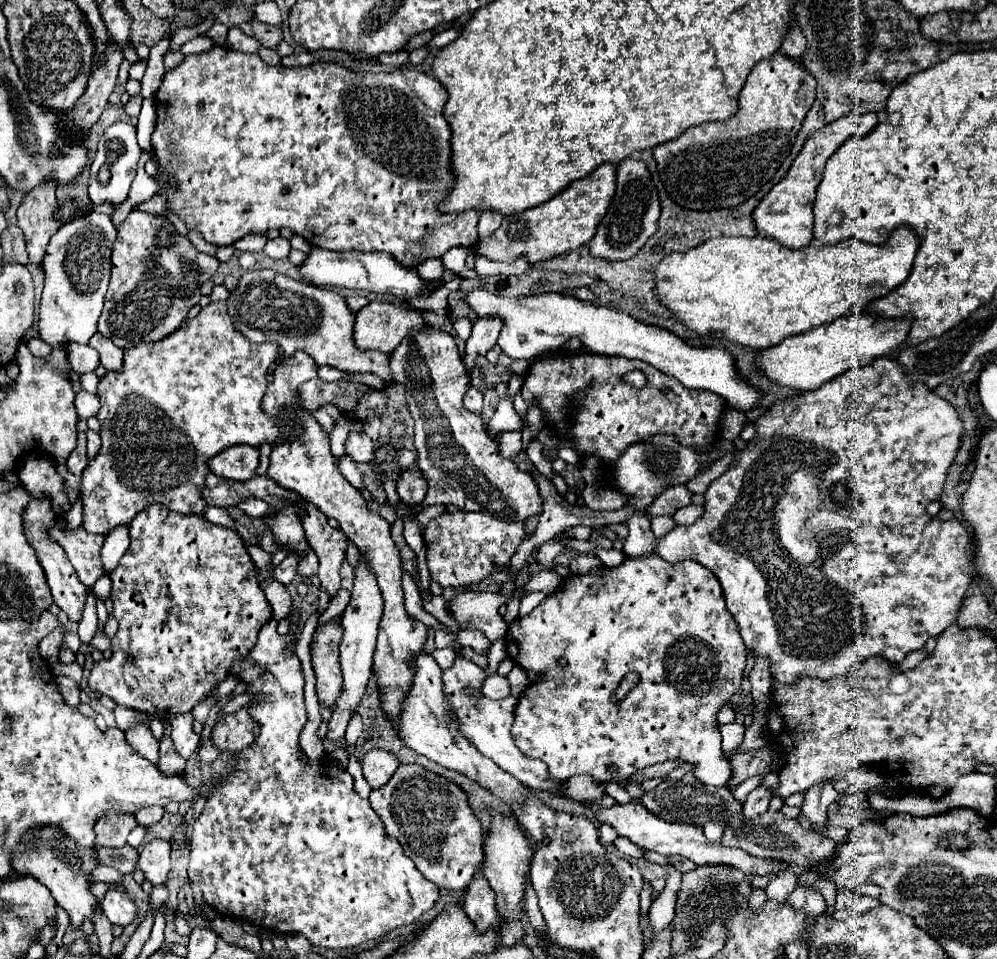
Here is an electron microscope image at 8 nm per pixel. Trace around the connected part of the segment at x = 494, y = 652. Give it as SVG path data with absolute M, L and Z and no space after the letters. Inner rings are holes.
M504 639L492 643L488 656L487 668L480 668L470 660L464 658L456 658L452 668L442 670L442 682L444 682L444 700L448 700L452 716L456 718L458 724L458 732L472 742L472 746L482 752L484 756L492 758L502 770L510 772L514 778L518 778L522 784L532 786L532 788L540 788L540 790L550 790L554 794L560 794L562 784L550 782L548 778L548 768L544 762L540 760L528 760L514 744L512 736L510 736L510 726L512 726L512 716L514 716L514 708L518 704L518 698L504 698L504 700L490 700L482 694L482 684L484 678L488 678L490 674L496 673L499 663L506 657L506 641Z

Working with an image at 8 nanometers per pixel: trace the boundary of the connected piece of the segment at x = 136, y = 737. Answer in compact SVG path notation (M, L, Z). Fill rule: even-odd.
M136 726L128 732L126 742L150 762L158 762L158 740L152 736L148 726Z

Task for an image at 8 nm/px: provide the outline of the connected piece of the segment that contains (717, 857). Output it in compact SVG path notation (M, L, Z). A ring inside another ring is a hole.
M630 802L630 804L614 804L612 808L602 808L596 810L600 822L612 824L616 828L616 832L620 836L626 836L628 840L632 840L636 846L646 848L646 850L654 850L658 854L676 854L682 856L686 860L692 860L696 866L700 864L728 864L734 868L740 868L742 872L754 872L758 876L764 874L778 874L780 864L772 862L772 860L760 860L756 856L750 856L744 850L738 848L724 848L720 844L708 842L702 828L700 826L692 826L692 824L670 824L662 818L656 818L652 812L646 810L646 806L642 802Z

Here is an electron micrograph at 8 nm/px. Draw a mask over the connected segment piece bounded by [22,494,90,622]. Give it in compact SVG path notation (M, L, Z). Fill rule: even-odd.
M30 494L30 500L22 512L22 520L24 520L24 534L30 542L30 546L36 550L38 554L38 562L42 564L44 572L46 572L46 580L48 580L48 586L50 586L50 594L54 598L54 602L68 614L70 620L78 622L80 616L82 616L82 608L84 608L84 602L86 602L86 596L88 596L88 586L80 584L78 576L76 576L76 570L72 568L70 560L66 558L64 554L64 548L52 540L50 536L50 528L54 526L56 522L56 512L52 510L52 500L48 500L48 496L44 498L34 498Z

